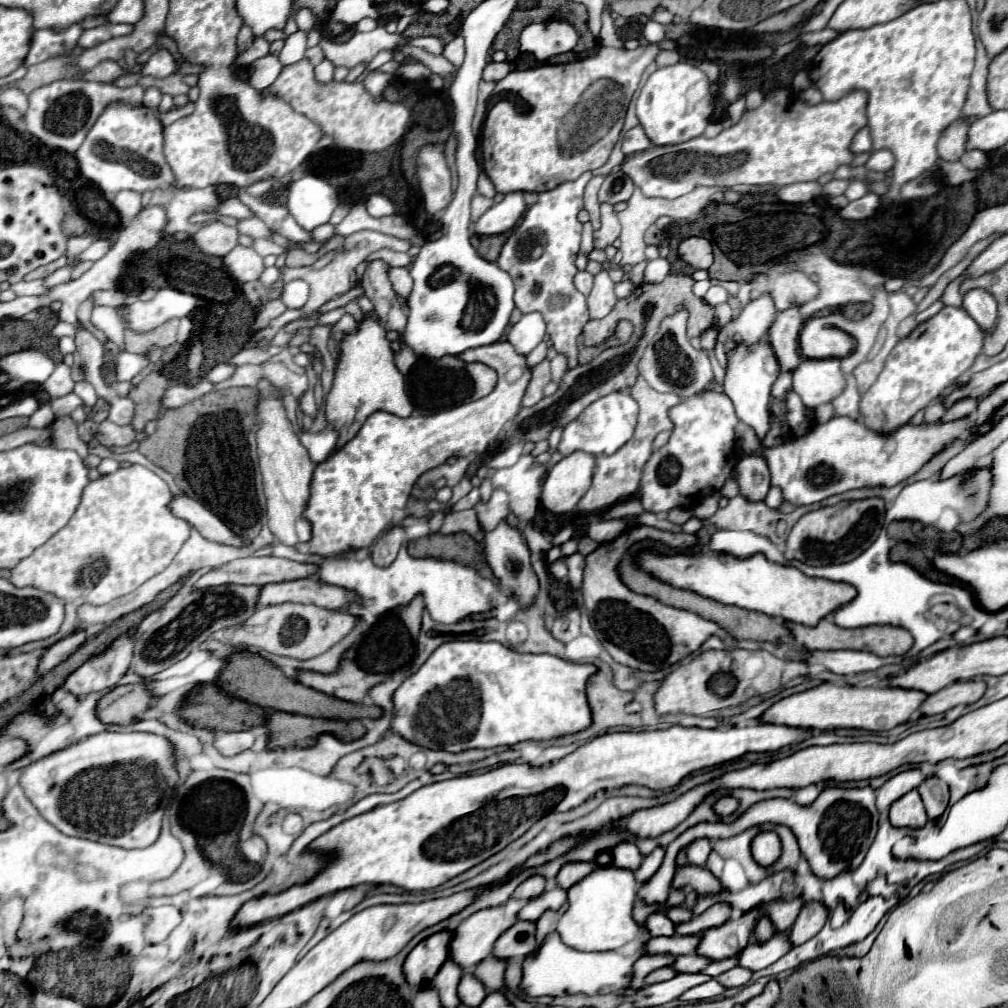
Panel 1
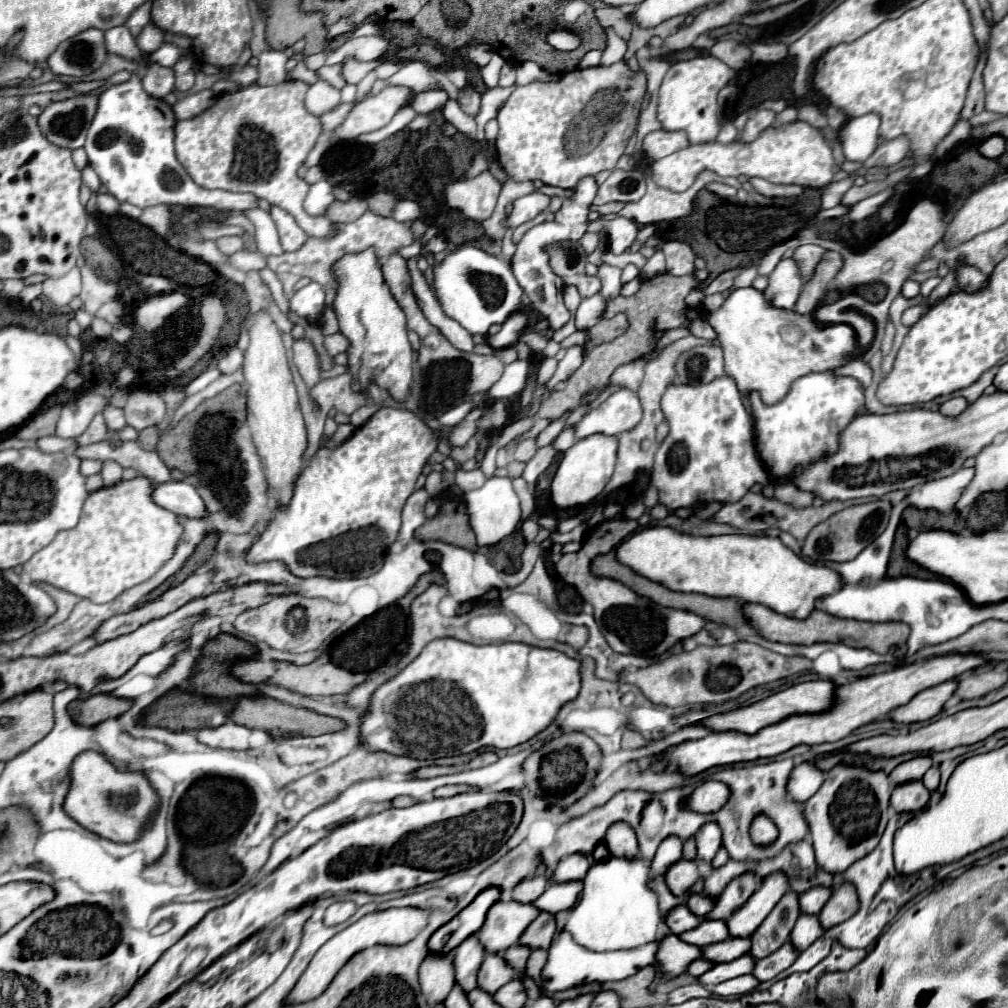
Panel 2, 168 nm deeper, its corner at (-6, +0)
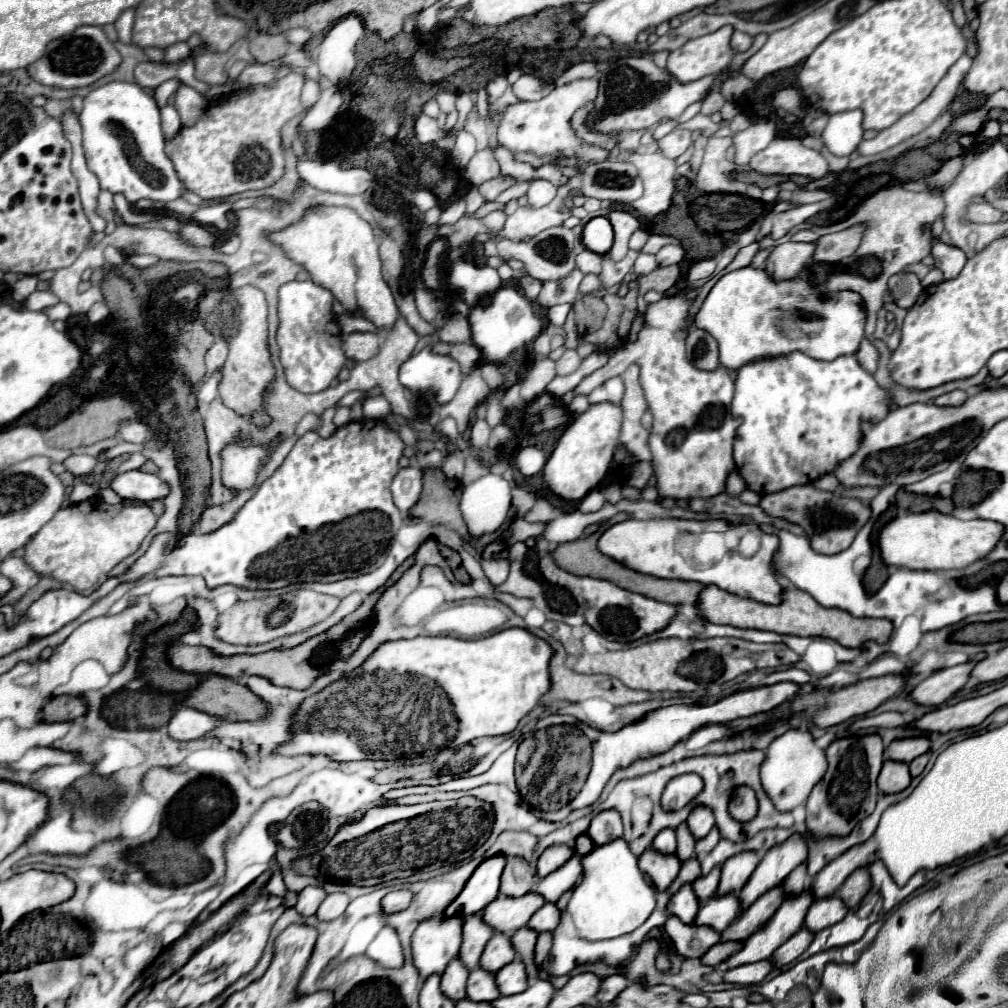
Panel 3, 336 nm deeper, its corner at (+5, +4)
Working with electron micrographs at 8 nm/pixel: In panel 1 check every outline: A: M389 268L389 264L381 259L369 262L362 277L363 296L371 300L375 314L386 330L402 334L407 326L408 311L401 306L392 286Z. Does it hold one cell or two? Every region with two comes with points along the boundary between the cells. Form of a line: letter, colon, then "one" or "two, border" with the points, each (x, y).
A: one

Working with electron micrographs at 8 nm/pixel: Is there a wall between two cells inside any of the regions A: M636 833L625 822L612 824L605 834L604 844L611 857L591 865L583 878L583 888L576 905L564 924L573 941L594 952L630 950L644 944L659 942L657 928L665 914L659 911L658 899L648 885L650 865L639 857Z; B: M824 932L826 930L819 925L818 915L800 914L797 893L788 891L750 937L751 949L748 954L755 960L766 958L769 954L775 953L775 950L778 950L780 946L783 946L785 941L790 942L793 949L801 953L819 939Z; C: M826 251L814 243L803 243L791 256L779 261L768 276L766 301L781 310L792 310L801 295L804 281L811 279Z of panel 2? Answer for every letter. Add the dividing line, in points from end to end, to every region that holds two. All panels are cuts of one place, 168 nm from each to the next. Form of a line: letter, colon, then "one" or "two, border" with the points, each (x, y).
A: two, border (638, 856), (631, 858), (611, 857)
B: two, border (800, 914), (793, 924), (793, 928), (787, 938), (788, 940)
C: two, border (790, 256), (797, 264), (798, 273), (803, 281)

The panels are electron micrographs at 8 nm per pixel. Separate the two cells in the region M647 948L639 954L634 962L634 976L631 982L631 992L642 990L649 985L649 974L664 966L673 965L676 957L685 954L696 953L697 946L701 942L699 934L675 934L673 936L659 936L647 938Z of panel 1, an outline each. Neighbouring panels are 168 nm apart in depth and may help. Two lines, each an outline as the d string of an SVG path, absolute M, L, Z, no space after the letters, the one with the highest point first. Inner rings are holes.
M675 934L673 936L659 936L647 938L647 948L644 952L649 954L673 954L679 957L685 954L696 953L697 946L701 942L699 934Z
M643 952L639 954L637 961L634 962L634 976L631 982L631 992L642 990L649 985L647 979L649 974L664 966L673 965L676 957L673 954L649 954Z

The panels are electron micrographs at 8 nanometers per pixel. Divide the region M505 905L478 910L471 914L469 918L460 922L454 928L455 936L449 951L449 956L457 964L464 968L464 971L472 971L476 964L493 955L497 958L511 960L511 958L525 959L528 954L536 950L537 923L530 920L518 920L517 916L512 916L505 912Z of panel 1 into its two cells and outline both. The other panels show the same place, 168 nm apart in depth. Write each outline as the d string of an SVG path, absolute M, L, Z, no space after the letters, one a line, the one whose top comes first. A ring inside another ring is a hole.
M499 905L478 910L477 913L471 914L469 918L460 922L457 928L454 928L455 936L453 937L453 942L451 942L449 956L457 964L461 965L464 971L472 971L476 968L476 964L492 955L495 942L497 942L501 934L517 923L518 915L507 914L505 907L505 905Z
M518 920L495 942L492 955L505 960L525 959L538 947L536 931L538 931L537 923L530 920Z

